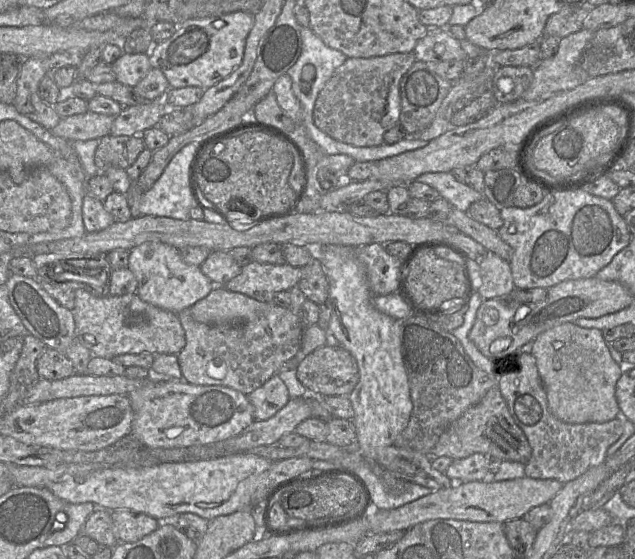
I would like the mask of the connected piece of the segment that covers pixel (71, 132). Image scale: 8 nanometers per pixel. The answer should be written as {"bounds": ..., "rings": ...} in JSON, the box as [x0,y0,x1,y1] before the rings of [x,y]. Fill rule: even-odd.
{"bounds":[51,111,114,143],"rings":[[[87,111],[84,114],[61,119],[51,132],[71,143],[101,139],[111,133],[114,120],[113,116]]]}

